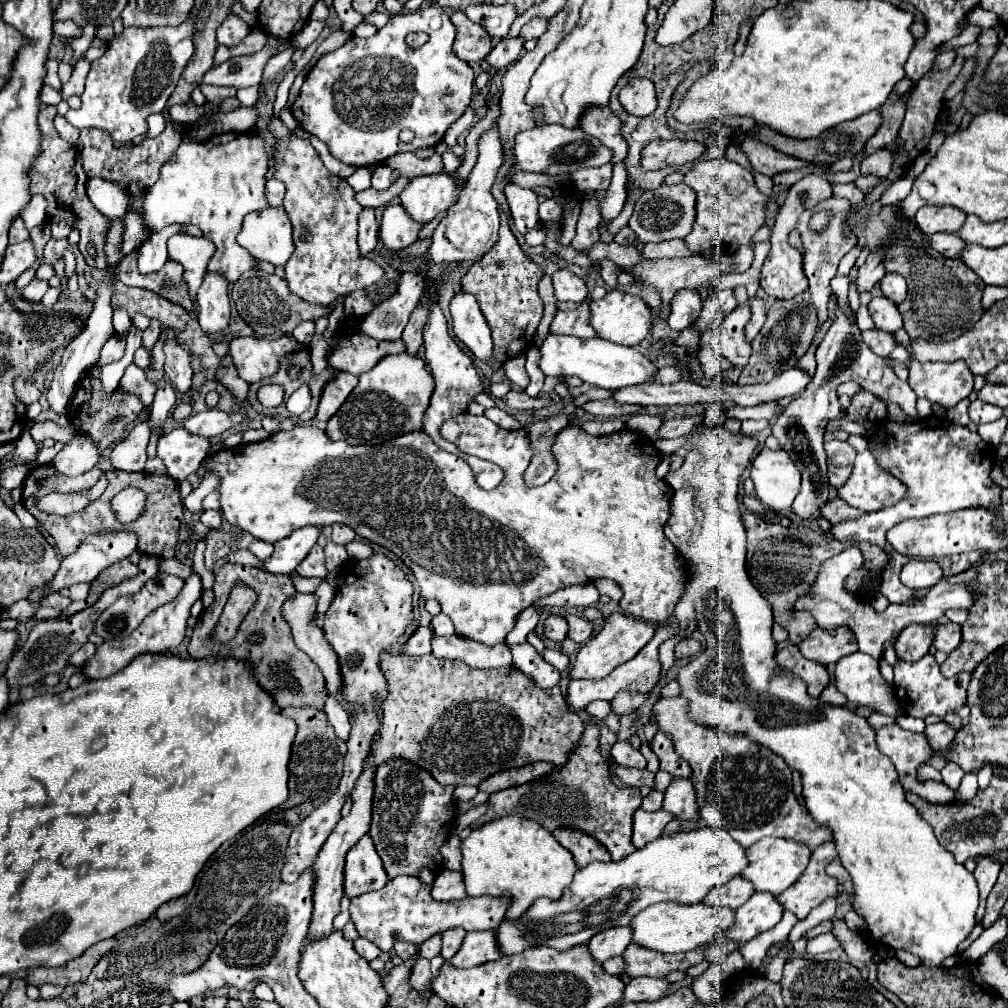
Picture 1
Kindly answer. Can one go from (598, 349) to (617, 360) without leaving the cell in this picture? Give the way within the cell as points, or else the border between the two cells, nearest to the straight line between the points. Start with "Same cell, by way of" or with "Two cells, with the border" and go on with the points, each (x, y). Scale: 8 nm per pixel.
Same cell, by way of (608, 356)

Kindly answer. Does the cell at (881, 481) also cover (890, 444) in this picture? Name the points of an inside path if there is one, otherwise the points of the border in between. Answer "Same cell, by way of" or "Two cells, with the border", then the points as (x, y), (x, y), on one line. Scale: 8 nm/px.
Two cells, with the border (862, 513), (879, 511), (881, 508), (894, 506), (905, 497), (906, 492), (906, 486), (898, 478), (883, 470), (877, 464), (875, 457), (869, 449)

